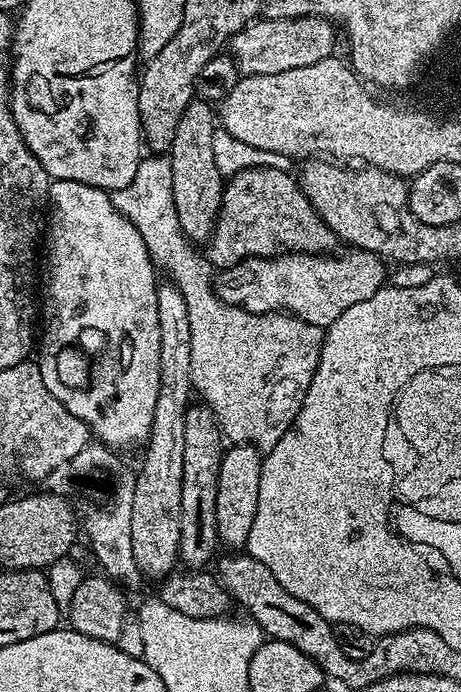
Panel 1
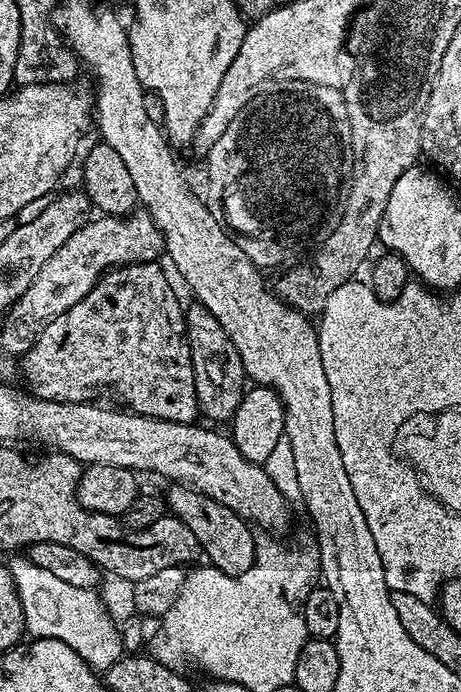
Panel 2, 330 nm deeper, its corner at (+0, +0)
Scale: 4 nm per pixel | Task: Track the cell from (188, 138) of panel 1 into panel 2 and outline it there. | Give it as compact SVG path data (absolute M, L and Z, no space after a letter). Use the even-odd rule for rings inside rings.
M199 302L187 305L184 323L188 329L188 345L194 366L194 382L200 411L212 420L231 421L238 410L238 402L242 402L246 391L242 358L226 330L222 330L218 318L214 318L214 314L210 314L210 310L206 310Z

